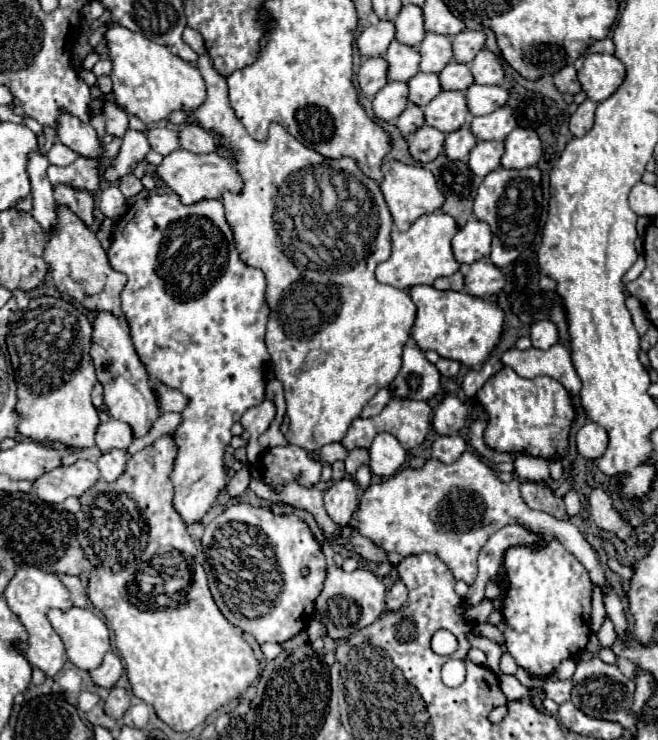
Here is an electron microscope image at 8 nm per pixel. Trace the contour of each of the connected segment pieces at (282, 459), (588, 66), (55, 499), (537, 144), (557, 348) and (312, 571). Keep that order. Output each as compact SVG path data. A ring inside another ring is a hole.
M273 447L261 457L261 469L265 483L281 489L285 481L297 481L303 487L311 487L319 481L321 463L301 447Z
M589 53L579 69L579 83L595 103L611 97L625 79L625 65L607 53Z
M79 459L69 467L45 473L37 479L37 495L47 503L63 503L67 497L81 497L101 479L99 469L89 459Z
M517 127L505 139L505 155L501 167L505 169L525 169L539 163L543 153L541 139L535 129Z
M553 345L547 351L541 349L527 349L527 351L519 351L519 349L509 349L501 361L505 365L509 365L519 377L539 377L539 375L549 375L553 379L557 379L571 397L579 395L581 391L581 381L575 373L573 361L571 361L571 353L569 349L565 349L563 345Z
M237 503L227 507L217 515L203 533L203 555L205 571L209 579L209 589L219 611L241 631L253 635L259 645L263 643L285 643L301 633L315 613L315 599L323 589L327 575L325 555L321 543L313 537L309 525L301 521L295 513L275 515L265 507L251 507L247 503ZM307 569L307 575L301 571Z

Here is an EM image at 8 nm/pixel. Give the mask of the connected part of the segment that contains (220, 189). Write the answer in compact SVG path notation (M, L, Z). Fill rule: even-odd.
M185 149L173 151L157 167L157 175L179 195L181 203L185 203L185 205L193 205L203 199L221 199L221 195L225 191L231 191L231 193L243 191L243 179L239 175L239 171L227 159L219 157L217 153L193 155L191 151L185 151Z

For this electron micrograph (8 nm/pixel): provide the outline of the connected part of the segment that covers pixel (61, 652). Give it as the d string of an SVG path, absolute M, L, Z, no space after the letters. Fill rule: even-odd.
M23 565L15 573L15 577L11 579L3 597L7 599L11 611L21 617L21 621L23 621L27 633L29 633L25 657L31 661L31 665L39 667L47 677L57 675L61 671L63 663L65 663L65 647L63 647L61 637L51 627L51 621L47 619L47 611L51 611L51 609L61 609L61 611L71 609L73 603L71 603L69 589L63 585L63 581L59 579L57 573L45 573L37 567Z

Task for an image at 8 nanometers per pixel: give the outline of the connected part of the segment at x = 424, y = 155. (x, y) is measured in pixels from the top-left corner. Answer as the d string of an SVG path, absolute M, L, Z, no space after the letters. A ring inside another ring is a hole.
M423 125L409 137L409 153L413 155L415 161L429 163L439 153L443 153L443 143L445 143L443 131L437 131L431 125Z

